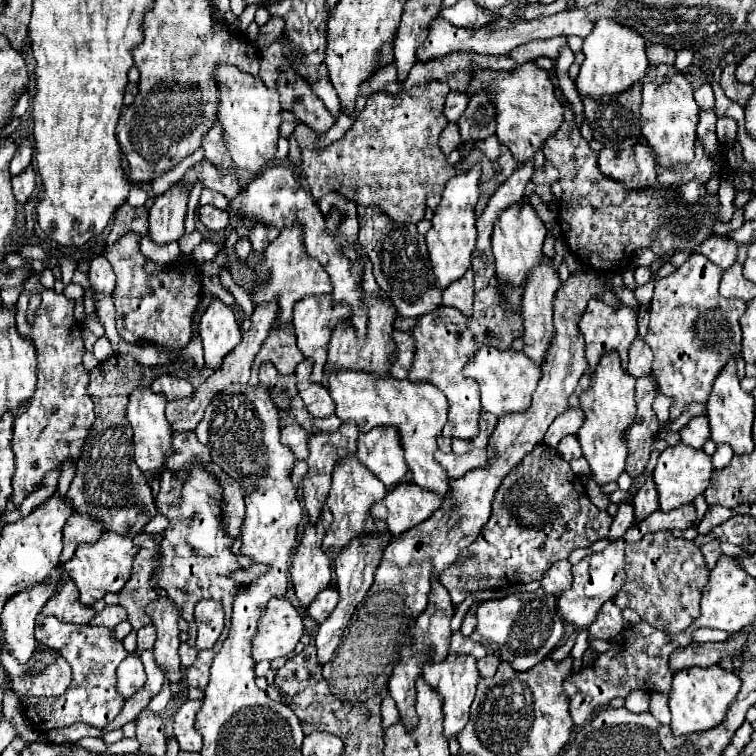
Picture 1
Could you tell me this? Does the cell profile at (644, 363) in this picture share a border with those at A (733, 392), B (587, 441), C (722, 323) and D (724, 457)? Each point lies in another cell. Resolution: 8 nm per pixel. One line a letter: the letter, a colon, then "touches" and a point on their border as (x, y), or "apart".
A: apart
B: touches (630, 373)
C: touches (651, 353)
D: apart

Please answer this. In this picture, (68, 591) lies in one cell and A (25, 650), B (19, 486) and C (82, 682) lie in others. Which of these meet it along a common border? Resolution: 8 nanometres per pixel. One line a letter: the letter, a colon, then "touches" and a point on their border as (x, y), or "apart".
A: touches (54, 595)
B: apart
C: touches (63, 620)

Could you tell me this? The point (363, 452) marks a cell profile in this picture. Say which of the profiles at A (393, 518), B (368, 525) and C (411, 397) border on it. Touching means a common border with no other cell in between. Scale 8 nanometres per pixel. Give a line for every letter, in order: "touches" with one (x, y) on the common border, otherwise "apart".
A: touches (395, 484)
B: touches (371, 471)
C: touches (399, 440)

